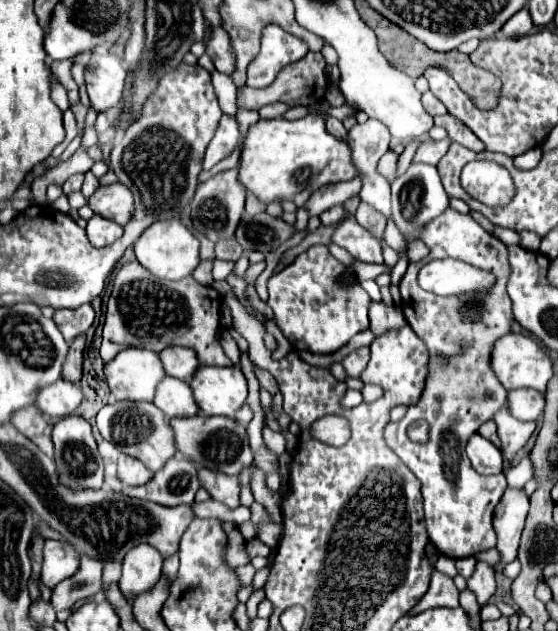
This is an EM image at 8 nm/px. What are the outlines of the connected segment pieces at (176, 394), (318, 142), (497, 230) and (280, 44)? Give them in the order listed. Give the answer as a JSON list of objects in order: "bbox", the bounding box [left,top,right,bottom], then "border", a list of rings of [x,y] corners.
[{"bbox":[154,377,198,419],"border":[[[164,377],[156,389],[154,405],[164,411],[166,419],[172,417],[194,417],[198,415],[198,407],[192,395],[192,389],[186,381],[176,377]]]},{"bbox":[240,115,358,203],"border":[[[306,115],[296,121],[286,119],[260,119],[248,129],[248,137],[242,145],[240,183],[254,193],[262,203],[272,201],[298,201],[302,189],[316,191],[326,183],[338,183],[358,177],[352,163],[352,149],[346,141],[336,139],[324,127],[320,115]]]},{"bbox":[494,227,520,245],"border":[[[494,227],[494,235],[496,235],[502,243],[506,243],[506,245],[514,245],[514,243],[520,241],[520,237],[518,237],[516,231],[510,231],[510,229],[504,229],[504,227]]]},{"bbox":[248,25,308,87],"border":[[[268,25],[262,31],[262,45],[256,59],[248,65],[248,87],[268,87],[276,75],[290,63],[308,53],[304,41],[286,33],[278,25]]]}]

